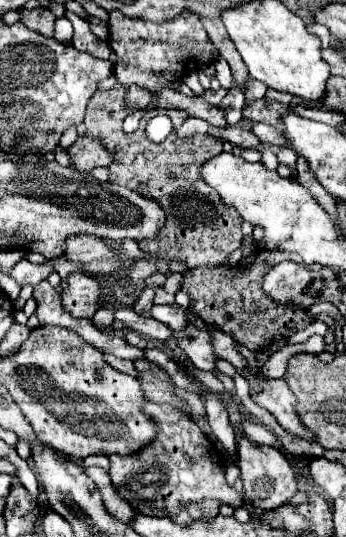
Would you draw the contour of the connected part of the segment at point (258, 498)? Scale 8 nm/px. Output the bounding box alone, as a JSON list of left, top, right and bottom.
[238,436,298,510]

